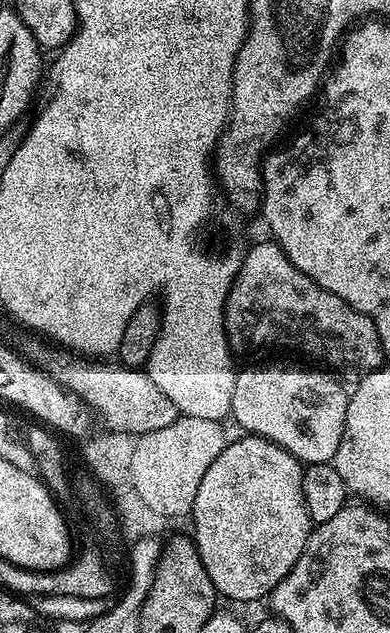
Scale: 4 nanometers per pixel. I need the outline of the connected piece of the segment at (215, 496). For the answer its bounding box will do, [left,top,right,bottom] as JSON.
[192,433,312,603]

